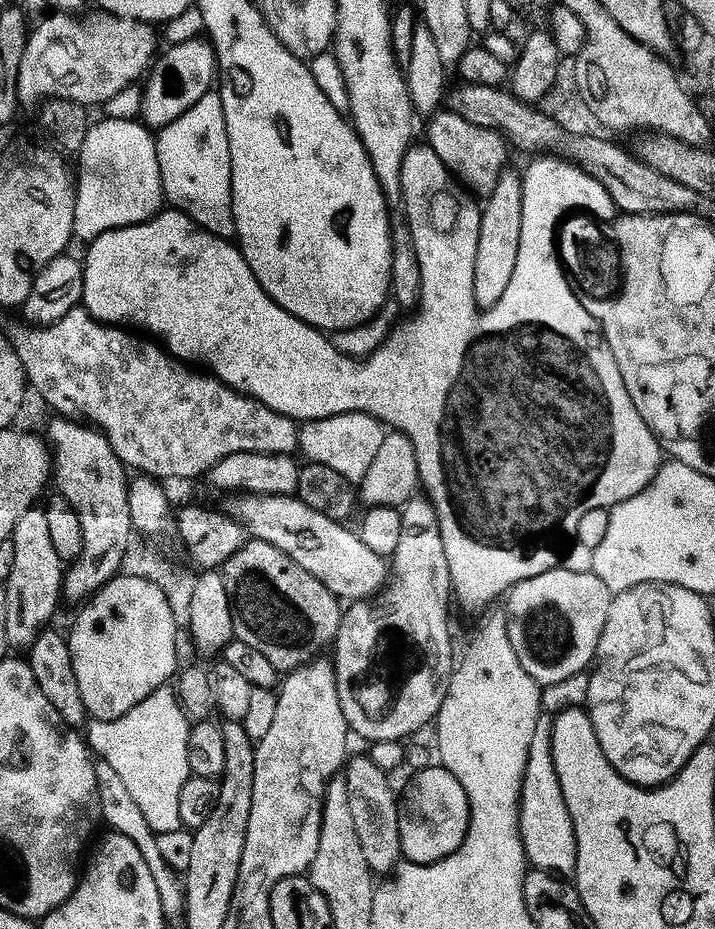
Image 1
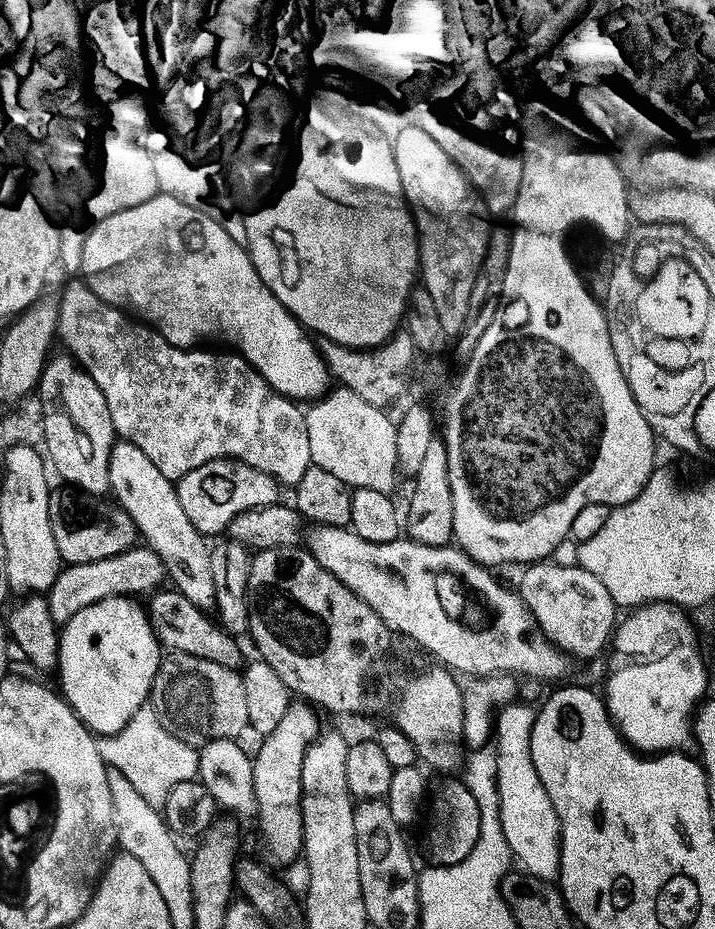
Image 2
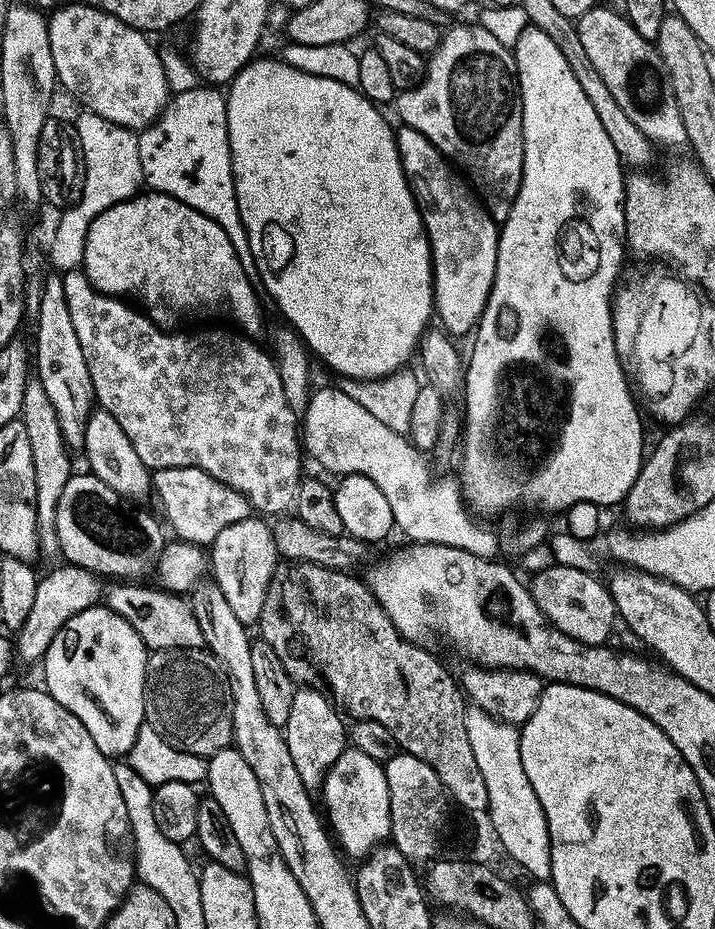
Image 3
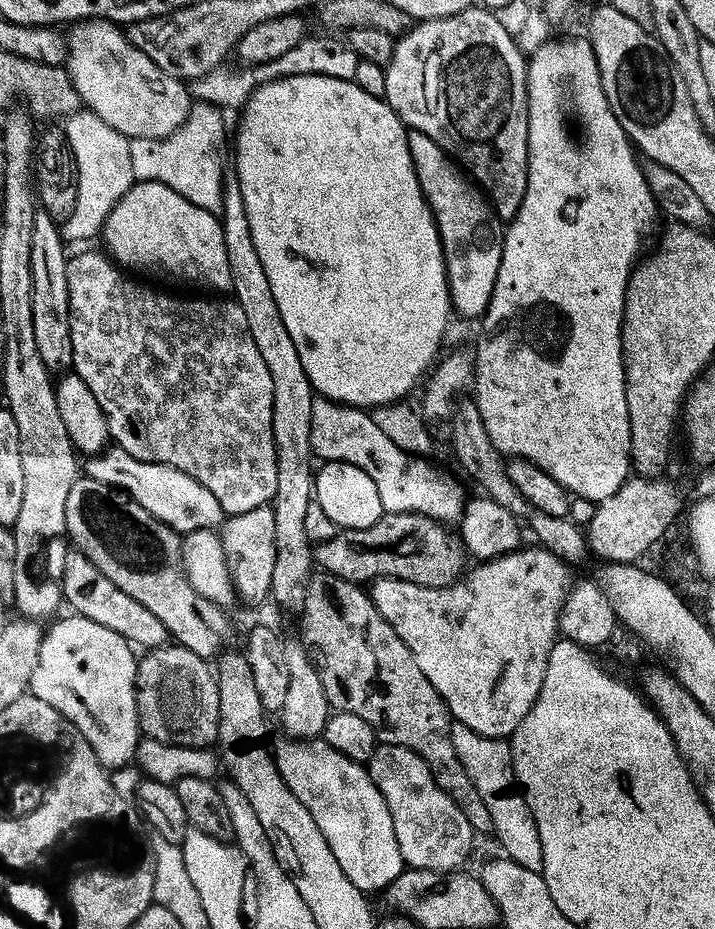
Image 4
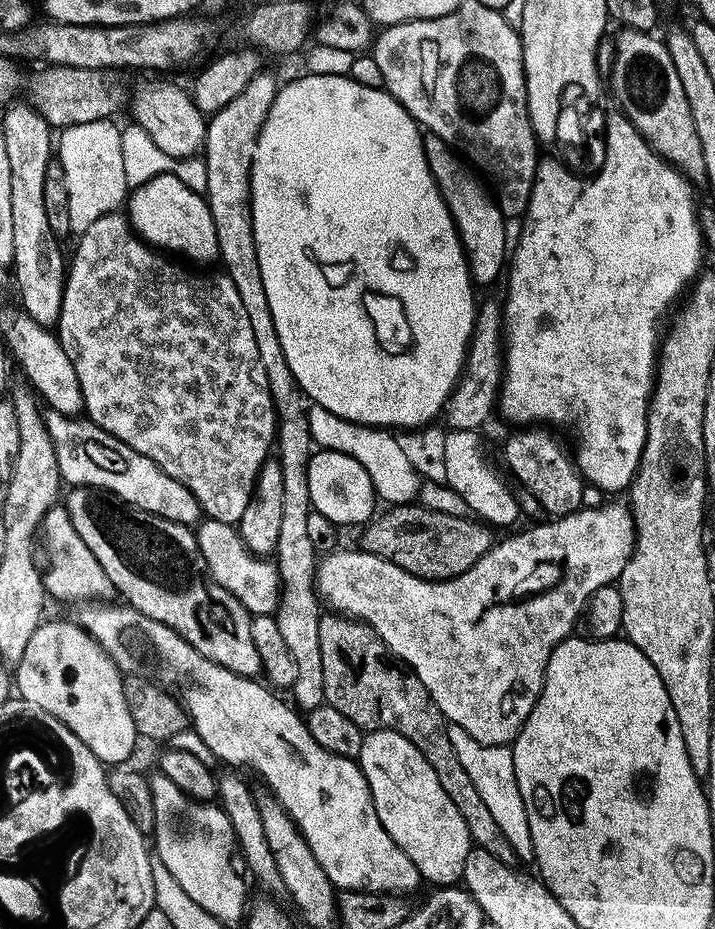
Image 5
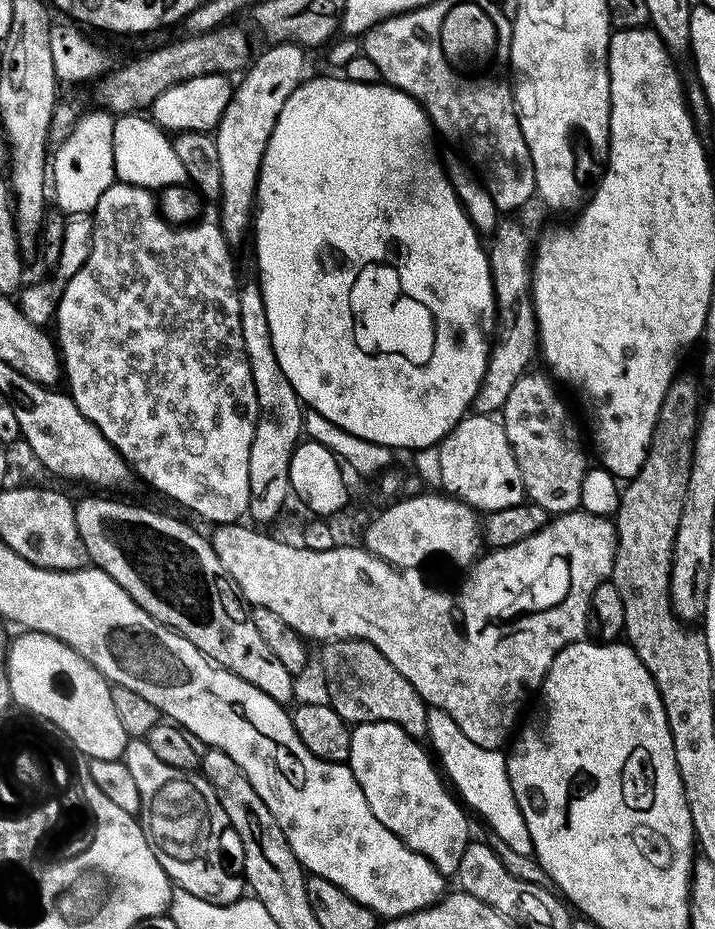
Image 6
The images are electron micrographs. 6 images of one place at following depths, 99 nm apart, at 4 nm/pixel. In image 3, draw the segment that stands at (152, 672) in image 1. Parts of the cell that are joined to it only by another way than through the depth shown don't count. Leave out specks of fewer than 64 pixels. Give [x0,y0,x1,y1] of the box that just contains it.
[42,606,150,758]

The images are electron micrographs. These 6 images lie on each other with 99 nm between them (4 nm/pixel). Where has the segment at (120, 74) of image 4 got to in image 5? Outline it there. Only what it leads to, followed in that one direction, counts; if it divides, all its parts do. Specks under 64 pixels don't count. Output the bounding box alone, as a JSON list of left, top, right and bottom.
[130,84,208,160]

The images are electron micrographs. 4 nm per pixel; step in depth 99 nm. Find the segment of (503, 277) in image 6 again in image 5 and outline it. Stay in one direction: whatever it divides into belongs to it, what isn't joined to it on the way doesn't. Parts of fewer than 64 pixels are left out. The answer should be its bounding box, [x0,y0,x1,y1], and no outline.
[442,299,503,431]

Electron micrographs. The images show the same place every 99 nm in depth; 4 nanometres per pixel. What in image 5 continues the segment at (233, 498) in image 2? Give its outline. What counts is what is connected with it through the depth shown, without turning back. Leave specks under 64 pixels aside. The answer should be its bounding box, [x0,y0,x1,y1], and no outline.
[44,410,201,526]

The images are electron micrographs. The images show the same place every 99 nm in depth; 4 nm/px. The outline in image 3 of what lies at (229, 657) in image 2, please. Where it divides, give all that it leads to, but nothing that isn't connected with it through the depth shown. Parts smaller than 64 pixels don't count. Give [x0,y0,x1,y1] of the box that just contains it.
[104,582,205,651]

